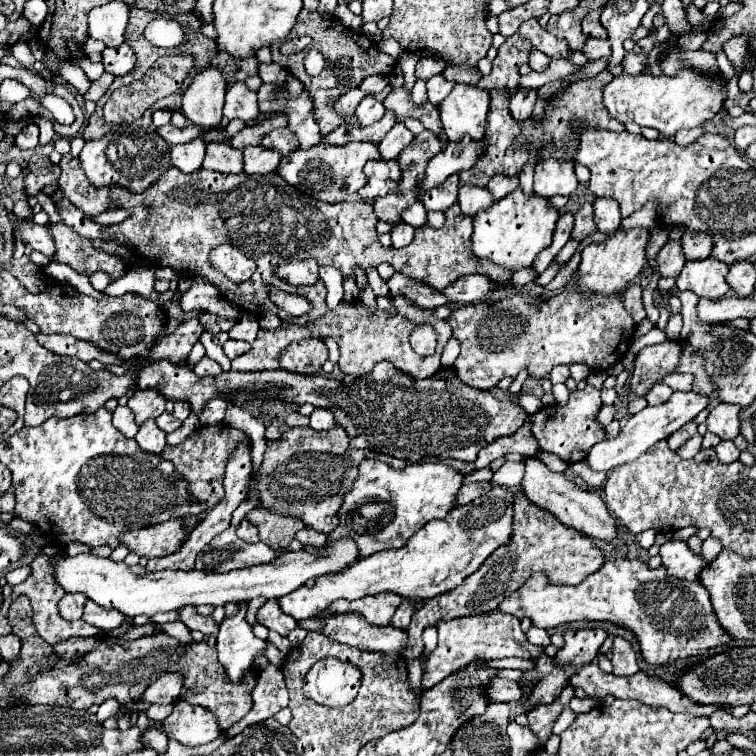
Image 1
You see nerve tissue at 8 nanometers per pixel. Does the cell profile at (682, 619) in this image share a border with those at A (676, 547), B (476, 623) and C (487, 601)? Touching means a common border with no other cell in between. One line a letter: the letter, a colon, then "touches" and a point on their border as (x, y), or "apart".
A: touches (677, 576)
B: touches (508, 614)
C: touches (550, 580)

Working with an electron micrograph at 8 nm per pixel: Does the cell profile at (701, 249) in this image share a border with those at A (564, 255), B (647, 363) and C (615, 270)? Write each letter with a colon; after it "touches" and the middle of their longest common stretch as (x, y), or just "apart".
A: apart
B: apart
C: apart

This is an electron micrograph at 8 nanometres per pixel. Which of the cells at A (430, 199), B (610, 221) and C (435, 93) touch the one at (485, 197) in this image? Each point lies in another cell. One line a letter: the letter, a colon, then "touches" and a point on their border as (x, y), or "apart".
A: touches (457, 193)
B: apart
C: apart

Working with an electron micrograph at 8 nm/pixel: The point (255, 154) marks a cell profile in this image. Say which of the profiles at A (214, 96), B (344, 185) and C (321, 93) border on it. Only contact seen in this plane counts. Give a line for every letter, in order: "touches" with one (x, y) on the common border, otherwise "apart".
A: apart
B: touches (279, 164)
C: apart

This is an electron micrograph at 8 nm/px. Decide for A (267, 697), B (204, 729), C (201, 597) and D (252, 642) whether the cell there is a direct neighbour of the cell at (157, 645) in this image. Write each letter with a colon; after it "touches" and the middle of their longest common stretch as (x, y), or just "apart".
A: touches (251, 704)
B: touches (209, 711)
C: apart
D: touches (225, 670)

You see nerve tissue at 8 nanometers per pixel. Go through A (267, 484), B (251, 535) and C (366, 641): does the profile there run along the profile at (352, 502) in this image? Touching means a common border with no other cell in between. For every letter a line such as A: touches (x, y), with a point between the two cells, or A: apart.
A: touches (356, 479)
B: apart
C: apart

